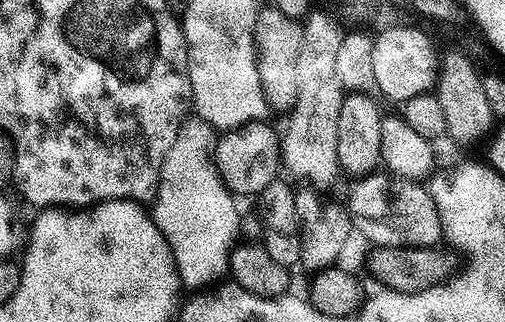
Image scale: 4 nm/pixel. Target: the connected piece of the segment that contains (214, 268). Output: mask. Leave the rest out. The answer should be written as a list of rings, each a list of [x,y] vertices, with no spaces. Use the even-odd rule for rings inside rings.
[[[195,115],[181,121],[174,143],[170,151],[166,151],[164,161],[160,164],[160,179],[156,183],[154,200],[150,205],[151,219],[170,247],[181,286],[185,290],[192,289],[188,291],[200,291],[205,287],[215,286],[221,280],[219,277],[229,272],[230,258],[237,240],[236,228],[240,225],[240,213],[236,210],[237,198],[229,193],[224,180],[216,171],[212,135],[212,126]]]

